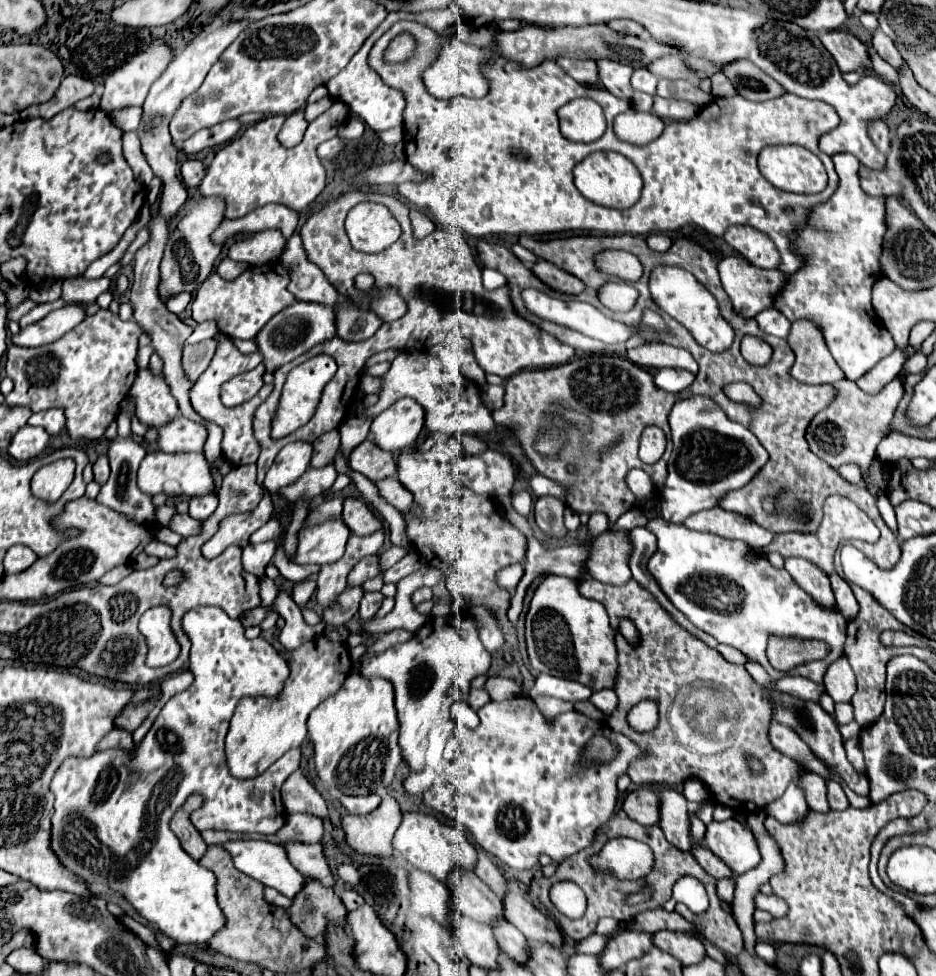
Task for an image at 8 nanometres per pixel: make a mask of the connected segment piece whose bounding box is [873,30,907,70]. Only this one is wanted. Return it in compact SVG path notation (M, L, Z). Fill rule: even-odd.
M877 30L877 32L873 34L873 48L875 48L875 52L877 52L885 62L889 62L895 70L907 66L907 62L901 58L899 50L895 48L893 40L891 40L887 34L883 34L881 30Z

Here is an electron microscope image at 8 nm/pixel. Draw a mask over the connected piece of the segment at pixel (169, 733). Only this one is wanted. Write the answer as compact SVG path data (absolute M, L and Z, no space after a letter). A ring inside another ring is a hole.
M199 606L189 610L183 618L183 626L193 644L189 656L189 668L193 668L195 674L193 686L173 696L163 706L153 728L143 738L141 746L135 748L133 760L123 750L103 750L91 758L71 758L57 768L57 774L51 780L51 792L55 794L53 850L57 850L57 856L61 856L67 870L73 870L73 874L87 884L109 886L123 892L145 920L177 940L177 944L207 944L225 926L225 916L215 896L217 878L181 850L169 822L179 806L185 804L187 796L201 792L205 804L191 814L191 822L199 832L227 830L235 834L275 834L287 820L279 790L287 776L299 768L301 750L289 750L257 778L239 780L229 774L225 762L225 736L239 700L247 696L279 696L289 676L289 666L263 638L247 640L243 624L237 618L229 618L217 606ZM253 786L263 790L261 802L251 800L249 790Z

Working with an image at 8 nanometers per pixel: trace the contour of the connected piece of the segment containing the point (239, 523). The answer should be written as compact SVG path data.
M266 488L264 491L258 507L252 512L233 514L221 521L219 530L203 548L207 558L215 558L221 550L231 544L245 548L249 544L250 536L270 520L274 510L272 495Z

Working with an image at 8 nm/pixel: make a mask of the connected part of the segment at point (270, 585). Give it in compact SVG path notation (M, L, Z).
M261 578L259 586L261 586L259 596L261 596L263 602L273 602L277 598L277 586L275 586L275 582L271 578Z

